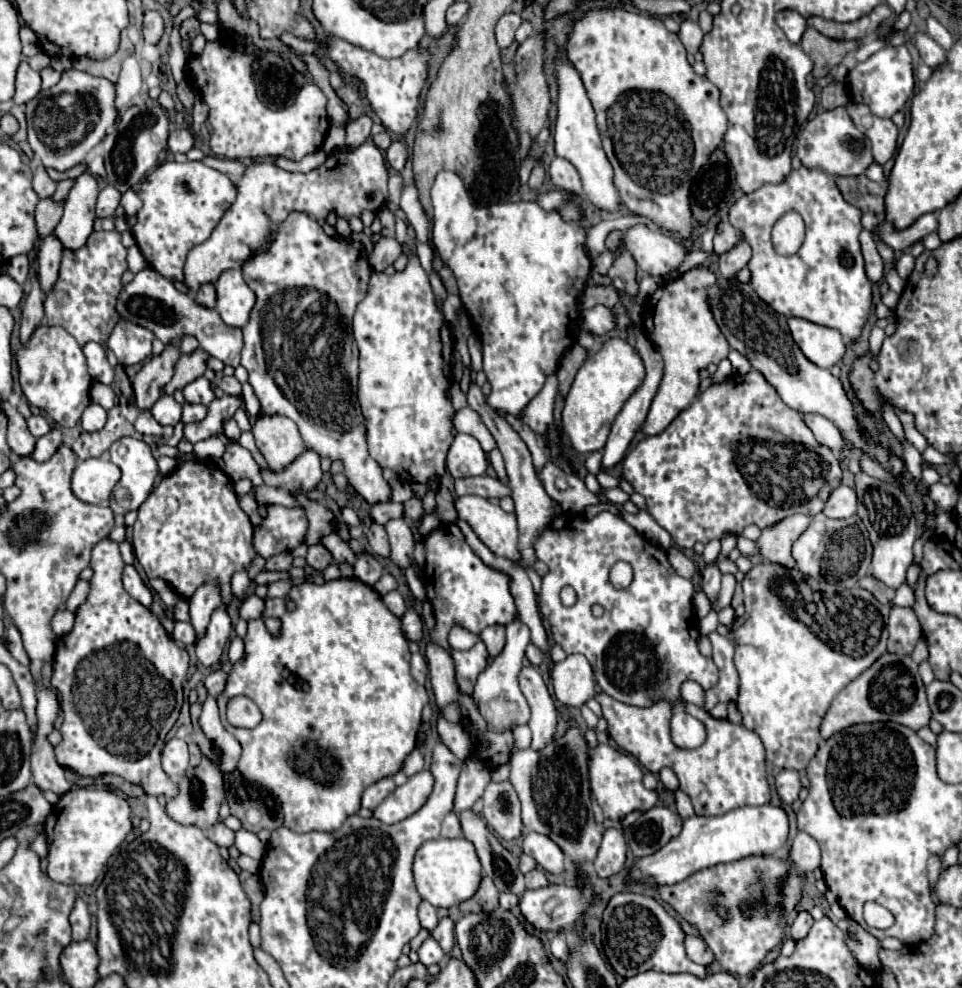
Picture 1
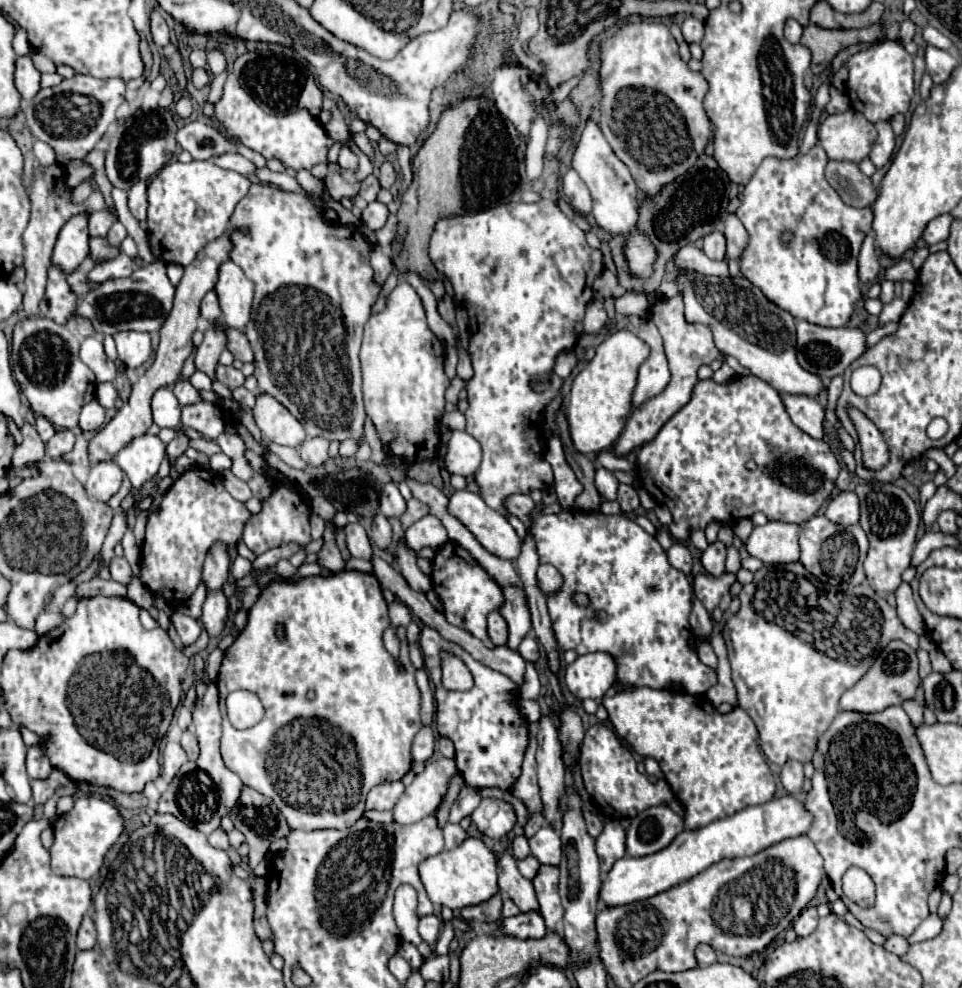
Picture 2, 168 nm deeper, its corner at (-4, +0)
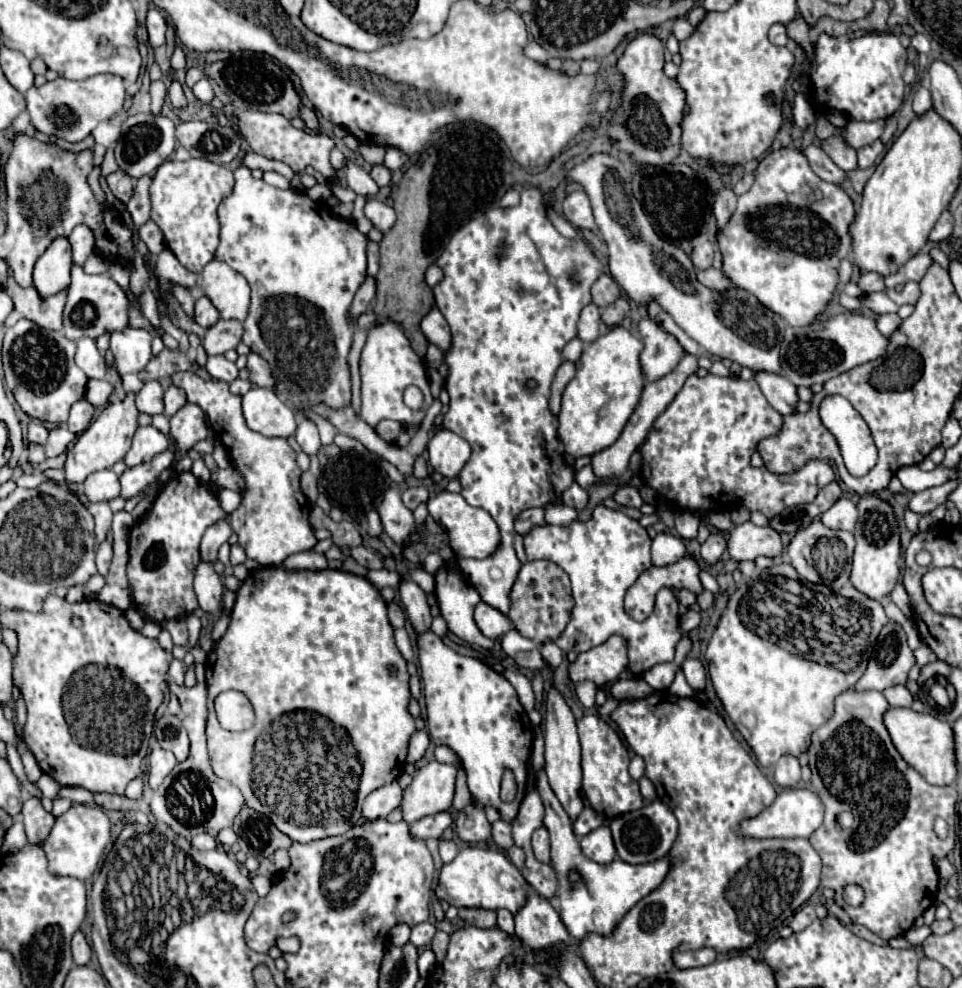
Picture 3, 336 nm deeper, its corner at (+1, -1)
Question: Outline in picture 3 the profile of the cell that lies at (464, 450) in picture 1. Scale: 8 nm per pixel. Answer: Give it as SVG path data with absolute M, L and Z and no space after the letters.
M448 429L436 431L428 441L428 461L440 475L454 479L470 459L470 445Z

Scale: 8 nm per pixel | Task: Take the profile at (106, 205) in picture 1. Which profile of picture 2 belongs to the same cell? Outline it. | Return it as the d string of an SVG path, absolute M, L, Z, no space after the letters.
M103 208L103 210L99 210L99 212L93 212L93 214L89 216L89 234L103 238L103 236L107 234L107 230L109 230L115 222L117 222L117 218L115 218L115 214L113 214L109 208Z

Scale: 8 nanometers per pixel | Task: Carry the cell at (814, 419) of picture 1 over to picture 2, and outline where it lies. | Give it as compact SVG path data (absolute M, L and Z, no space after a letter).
M781 394L781 398L795 426L799 426L811 438L817 438L817 440L825 438L825 428L823 428L825 408L817 400L803 398L803 396L791 396L791 394Z

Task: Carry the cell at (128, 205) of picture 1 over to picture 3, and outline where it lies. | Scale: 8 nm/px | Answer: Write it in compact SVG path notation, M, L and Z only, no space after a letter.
M150 175L140 177L138 185L134 187L134 195L128 201L128 211L130 211L130 215L138 227L142 227L150 219L150 195L148 195L150 183L152 183Z

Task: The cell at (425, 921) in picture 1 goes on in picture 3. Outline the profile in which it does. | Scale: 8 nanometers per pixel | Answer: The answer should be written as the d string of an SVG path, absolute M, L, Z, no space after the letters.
M424 921L424 923L416 925L416 927L412 927L410 943L412 943L412 945L416 945L418 949L428 947L428 945L430 945L430 941L432 941L432 937L434 937L434 933L436 933L436 927L434 927L432 923Z

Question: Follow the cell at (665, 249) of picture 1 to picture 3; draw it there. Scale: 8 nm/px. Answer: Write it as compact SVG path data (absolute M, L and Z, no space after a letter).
M710 267L706 271L696 271L696 273L698 273L698 281L712 291L726 291L732 287L732 281L728 277L724 277L724 273L718 269Z

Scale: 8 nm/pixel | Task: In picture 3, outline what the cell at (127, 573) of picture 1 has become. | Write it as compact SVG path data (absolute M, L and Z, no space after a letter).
M102 541L96 549L96 567L98 567L98 573L102 577L108 575L108 567L110 567L110 561L112 561L112 543L108 541Z

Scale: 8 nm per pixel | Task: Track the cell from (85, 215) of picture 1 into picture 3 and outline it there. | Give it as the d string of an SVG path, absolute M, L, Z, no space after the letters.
M66 237L54 239L44 255L34 265L34 287L40 297L50 297L64 291L70 285L70 243Z

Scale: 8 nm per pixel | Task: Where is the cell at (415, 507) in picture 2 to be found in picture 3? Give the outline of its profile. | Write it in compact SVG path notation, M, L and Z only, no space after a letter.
M442 491L440 495L436 495L434 499L428 501L428 511L430 511L430 517L444 527L444 531L448 535L448 543L458 557L484 559L484 557L490 557L494 553L494 547L498 547L498 539L500 539L498 525L494 523L490 513L484 509L468 505L462 495Z

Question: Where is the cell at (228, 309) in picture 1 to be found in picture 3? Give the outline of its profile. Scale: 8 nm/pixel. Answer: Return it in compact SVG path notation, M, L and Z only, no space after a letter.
M212 259L204 267L204 271L200 273L200 289L212 301L212 305L220 311L222 319L238 319L238 321L246 319L248 305L250 305L250 285L248 285L248 281L242 275L238 275L226 263L222 263L218 259Z

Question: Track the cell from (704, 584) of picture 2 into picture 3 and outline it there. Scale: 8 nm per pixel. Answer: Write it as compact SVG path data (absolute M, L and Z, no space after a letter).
M682 557L680 561L664 567L646 569L636 579L636 583L626 591L624 597L626 613L636 621L644 621L652 613L652 601L662 587L674 587L674 589L684 587L692 593L700 593L702 585L698 573L700 567L692 557Z

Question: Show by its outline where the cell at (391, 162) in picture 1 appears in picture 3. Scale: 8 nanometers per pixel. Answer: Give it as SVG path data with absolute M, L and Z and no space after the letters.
M374 165L372 171L370 171L370 177L372 177L380 187L384 187L384 185L390 183L390 179L392 179L392 171L386 169L384 165Z

